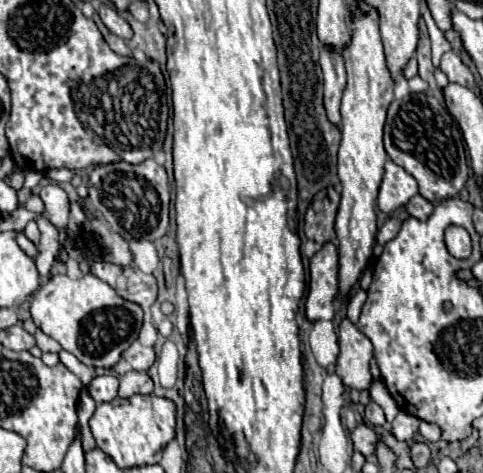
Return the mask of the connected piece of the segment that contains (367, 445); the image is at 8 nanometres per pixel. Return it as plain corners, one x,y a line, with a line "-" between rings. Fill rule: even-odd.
364,422
356,424
356,428
350,430
350,438
352,438
352,442
354,442
354,450
362,452
364,456
374,454
378,436
376,436
376,432
374,432
370,426
366,426

